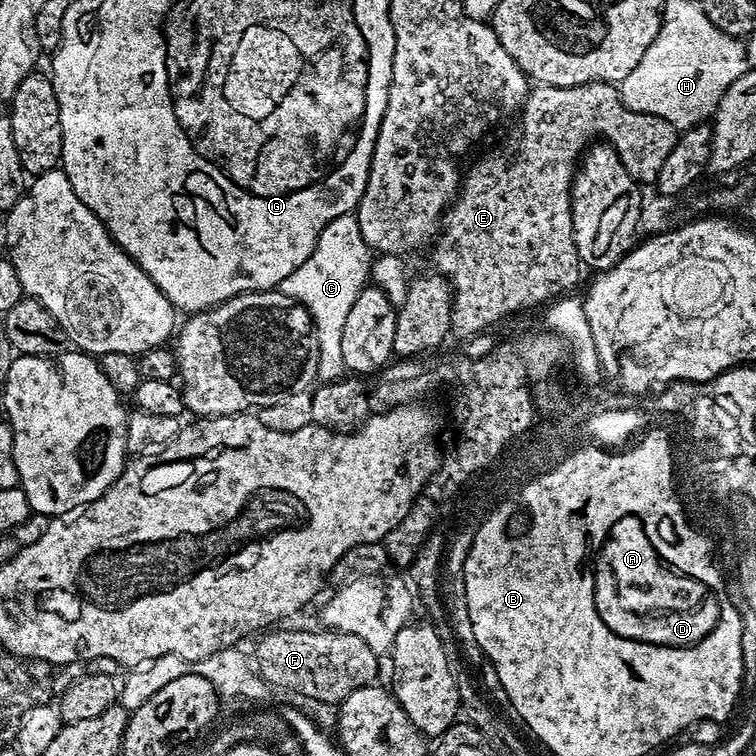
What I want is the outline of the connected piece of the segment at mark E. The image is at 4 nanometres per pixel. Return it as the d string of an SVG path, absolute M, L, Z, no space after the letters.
M590 82L582 86L570 86L569 88L555 88L554 86L546 86L545 84L533 87L529 91L528 97L524 99L524 107L518 113L518 121L520 120L520 141L516 144L516 153L513 154L512 160L507 160L504 156L496 156L493 160L484 160L477 166L473 172L465 171L460 181L459 189L456 193L455 200L444 210L443 217L440 221L439 233L431 245L432 264L439 275L447 278L452 286L454 293L452 297L452 331L453 337L457 336L460 342L467 342L473 337L487 333L491 324L496 324L499 320L504 320L507 316L512 316L515 312L524 312L527 308L536 308L547 305L549 302L556 300L565 294L571 293L572 288L580 280L580 272L582 273L582 265L580 263L580 255L576 249L576 243L572 237L572 177L578 167L578 161L583 157L586 149L597 138L603 138L618 154L618 158L622 162L622 166L626 166L626 170L641 185L655 185L656 179L662 164L669 157L671 150L674 149L678 130L674 126L670 126L670 122L666 122L657 116L650 114L642 114L630 110L620 100L620 94L617 85L603 84L602 82Z

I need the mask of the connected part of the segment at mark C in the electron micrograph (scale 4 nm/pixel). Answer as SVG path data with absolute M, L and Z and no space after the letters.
M347 212L325 226L310 258L306 258L306 262L302 262L302 266L298 266L298 270L294 270L294 274L290 274L290 278L286 278L279 286L279 291L291 300L297 300L312 315L312 325L316 327L320 347L317 381L335 381L345 375L342 329L346 327L346 317L354 306L354 298L358 298L358 294L369 283L373 259L374 253L362 238L355 215Z

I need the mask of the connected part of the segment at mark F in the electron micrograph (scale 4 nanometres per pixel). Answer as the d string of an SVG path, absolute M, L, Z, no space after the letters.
M288 628L285 632L276 631L280 630L265 631L256 644L254 667L265 685L289 688L308 700L339 706L345 698L354 694L354 690L377 683L381 657L376 649L366 646L358 634L339 630L299 632L296 628Z

